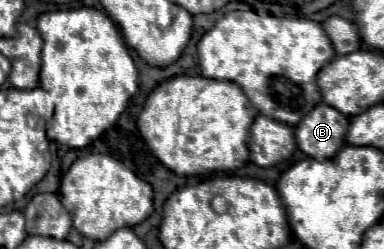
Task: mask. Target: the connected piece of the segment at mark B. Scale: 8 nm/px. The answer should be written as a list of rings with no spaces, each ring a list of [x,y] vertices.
[[[319,103],[295,127],[297,147],[309,157],[325,161],[341,149],[347,127],[349,127],[349,117],[337,113],[337,109],[325,103]]]

